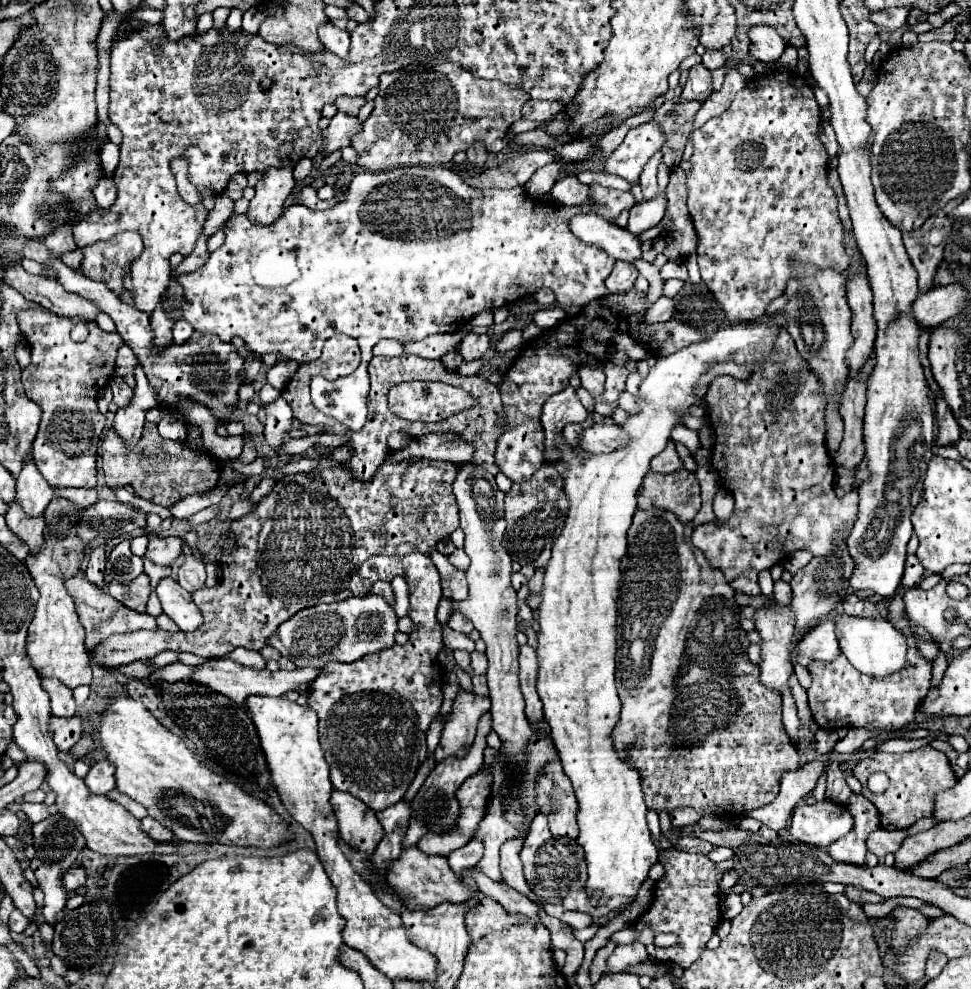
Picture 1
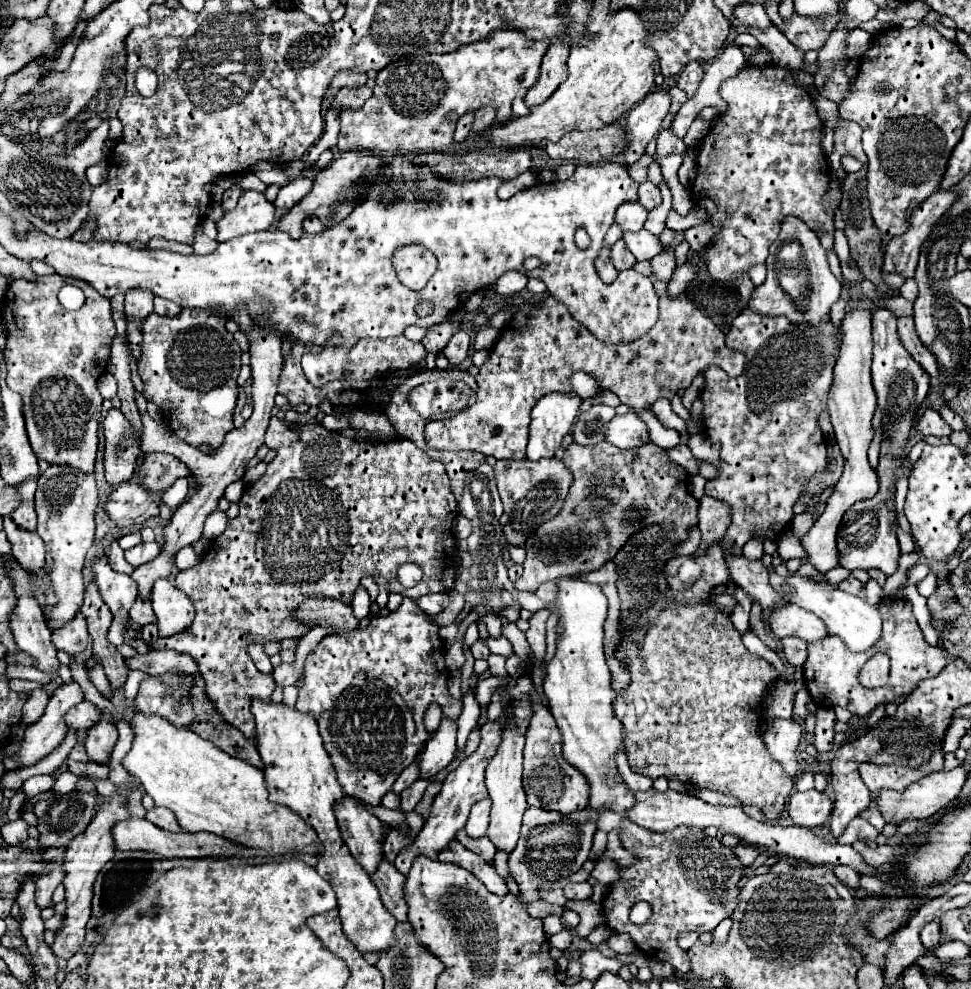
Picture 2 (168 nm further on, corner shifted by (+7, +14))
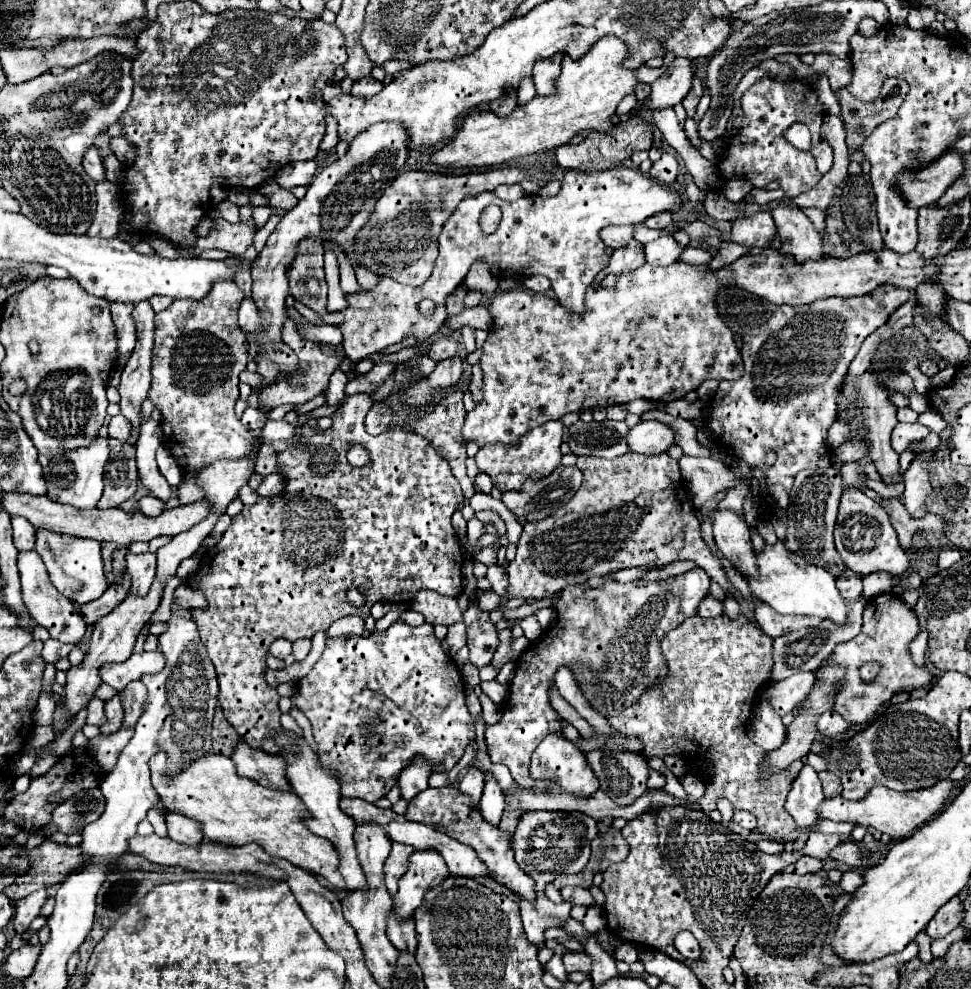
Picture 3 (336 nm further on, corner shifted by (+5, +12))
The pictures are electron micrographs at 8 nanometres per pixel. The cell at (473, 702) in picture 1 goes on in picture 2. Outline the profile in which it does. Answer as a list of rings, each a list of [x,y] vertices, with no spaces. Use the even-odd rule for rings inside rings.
[[[443,718],[433,738],[425,744],[423,754],[419,756],[421,778],[431,778],[439,770],[443,770],[457,752],[457,722],[451,718]]]

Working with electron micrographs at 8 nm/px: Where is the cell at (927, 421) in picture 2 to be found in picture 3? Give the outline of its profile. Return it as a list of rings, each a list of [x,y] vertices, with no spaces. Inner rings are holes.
[[[917,422],[915,424],[897,424],[891,434],[891,446],[895,452],[901,454],[907,448],[907,444],[911,444],[915,440],[923,440],[927,434],[929,434],[929,428],[917,424]]]

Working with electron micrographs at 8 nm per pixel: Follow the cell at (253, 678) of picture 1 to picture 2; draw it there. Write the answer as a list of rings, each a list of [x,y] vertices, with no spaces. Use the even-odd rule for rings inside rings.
[[[149,650],[147,654],[137,654],[135,658],[129,658],[127,666],[131,670],[143,670],[151,676],[163,676],[167,672],[175,672],[179,676],[201,678],[199,666],[191,658],[191,654],[175,650]]]

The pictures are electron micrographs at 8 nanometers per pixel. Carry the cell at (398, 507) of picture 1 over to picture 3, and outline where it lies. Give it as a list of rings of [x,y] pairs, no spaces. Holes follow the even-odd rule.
[[[365,392],[349,396],[331,416],[333,426],[323,436],[303,426],[307,448],[289,448],[279,454],[283,466],[281,476],[287,482],[285,492],[275,498],[259,498],[257,504],[245,506],[223,532],[221,542],[207,550],[201,568],[189,580],[189,586],[205,592],[209,602],[209,610],[193,612],[193,620],[217,670],[223,714],[249,746],[269,754],[281,752],[273,748],[273,736],[269,736],[269,732],[281,728],[279,694],[265,680],[265,660],[273,640],[285,638],[295,642],[299,638],[313,638],[315,632],[327,630],[343,616],[357,614],[367,618],[375,602],[409,602],[419,590],[435,590],[445,596],[459,596],[463,590],[463,550],[451,526],[453,512],[465,500],[461,486],[451,474],[449,464],[423,436],[403,428],[369,436],[363,422],[373,404],[374,400]],[[353,444],[363,444],[371,452],[369,466],[355,468],[347,462],[345,454]],[[351,586],[359,586],[367,598],[361,608],[347,602],[347,590]]]

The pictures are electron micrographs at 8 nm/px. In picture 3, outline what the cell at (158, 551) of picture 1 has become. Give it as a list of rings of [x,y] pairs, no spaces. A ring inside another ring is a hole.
[[[127,554],[127,574],[131,576],[131,594],[145,596],[155,578],[155,554]]]

